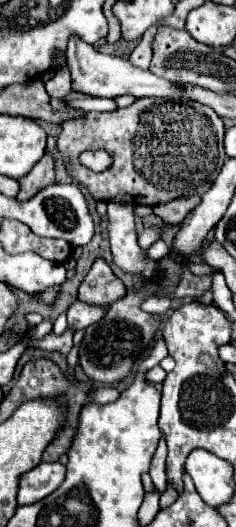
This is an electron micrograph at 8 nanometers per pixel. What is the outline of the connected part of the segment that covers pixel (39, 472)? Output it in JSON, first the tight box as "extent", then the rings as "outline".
{"extent":[18,463,66,505],"outline":[[[40,463],[18,479],[18,505],[32,505],[48,497],[64,481],[66,467],[62,463]]]}

